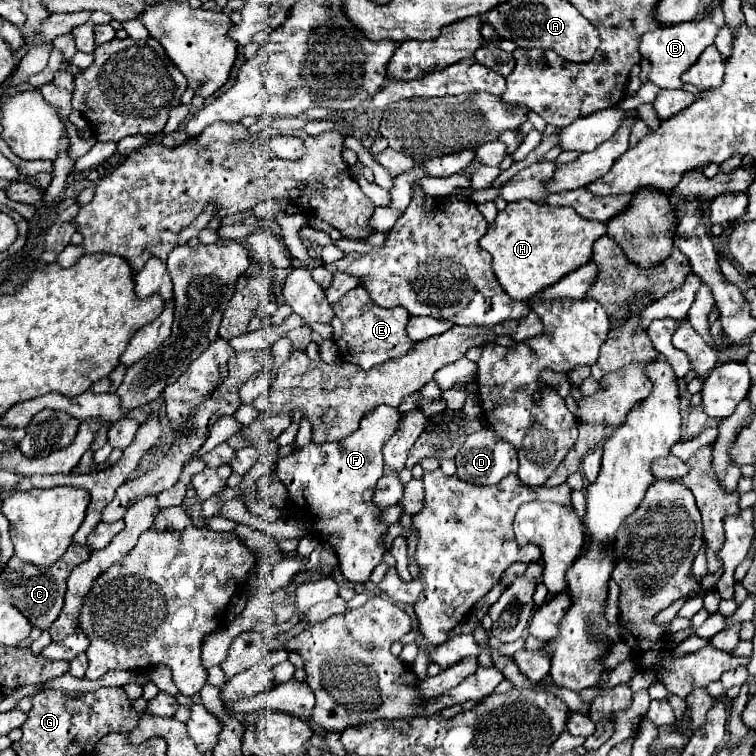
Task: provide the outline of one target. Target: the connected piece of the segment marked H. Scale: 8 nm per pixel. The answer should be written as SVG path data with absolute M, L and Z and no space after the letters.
M520 200L510 202L502 212L498 212L496 220L488 226L488 232L480 238L480 248L492 254L492 270L500 282L500 286L506 290L508 296L514 300L530 300L534 294L542 292L542 288L548 288L562 280L566 274L574 272L582 264L586 264L592 256L592 244L606 234L606 226L582 218L574 208L562 208L562 206L536 206L532 200Z

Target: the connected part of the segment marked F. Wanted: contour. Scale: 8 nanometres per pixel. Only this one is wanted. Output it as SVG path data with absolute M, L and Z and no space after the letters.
M378 406L348 438L326 444L310 442L278 460L278 478L288 488L294 512L316 540L334 546L340 572L354 584L368 582L372 570L382 562L386 552L380 544L386 526L380 524L382 510L372 502L372 494L384 472L382 446L396 432L398 422L400 414L396 408Z

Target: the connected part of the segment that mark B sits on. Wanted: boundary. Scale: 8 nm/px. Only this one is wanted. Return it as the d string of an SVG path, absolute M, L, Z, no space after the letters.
M716 8L712 14L706 14L700 22L682 22L682 24L670 24L670 26L660 26L658 30L646 32L640 40L640 54L642 58L646 58L652 66L648 80L652 84L656 84L658 88L664 90L676 90L682 88L682 80L680 76L700 58L700 54L704 52L704 48L708 48L710 44L714 44L716 32L724 26L724 14L722 8Z

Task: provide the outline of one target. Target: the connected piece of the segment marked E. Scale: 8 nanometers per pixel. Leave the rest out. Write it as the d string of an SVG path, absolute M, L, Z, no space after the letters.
M360 286L334 304L332 338L344 360L358 364L364 370L370 370L390 358L404 356L412 348L414 342L406 334L408 318L410 314L404 312L404 308L380 308L372 298L368 298L368 292Z

